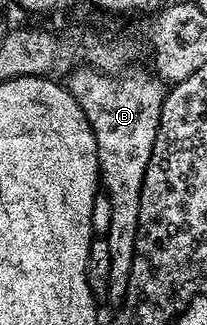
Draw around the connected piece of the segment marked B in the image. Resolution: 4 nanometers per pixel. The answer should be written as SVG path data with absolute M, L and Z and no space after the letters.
M75 69L70 72L65 86L81 105L99 150L101 187L112 203L112 221L106 233L111 254L111 272L107 282L106 302L122 304L127 286L131 262L137 241L141 185L145 181L145 169L149 157L153 157L153 141L157 141L157 129L161 121L165 83L159 77L127 75L118 79L115 73L94 69Z

